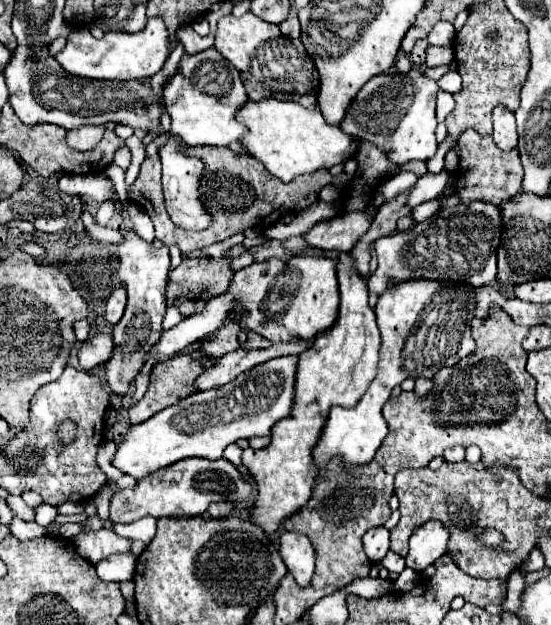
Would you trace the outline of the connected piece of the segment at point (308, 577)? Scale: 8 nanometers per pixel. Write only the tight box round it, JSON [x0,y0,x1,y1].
[280,532,316,586]

